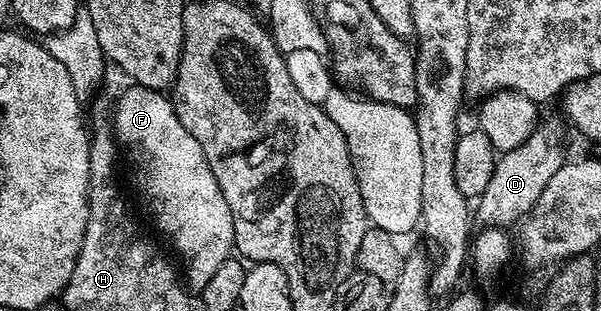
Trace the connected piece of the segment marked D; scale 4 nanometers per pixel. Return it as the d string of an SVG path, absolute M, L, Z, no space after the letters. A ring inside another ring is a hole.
M547 121L540 122L530 137L517 149L502 152L496 158L493 177L489 177L489 189L485 189L485 193L477 200L478 222L480 219L483 225L500 229L510 228L510 223L518 224L534 209L534 203L541 196L541 191L564 162L563 135L559 132L558 125Z

